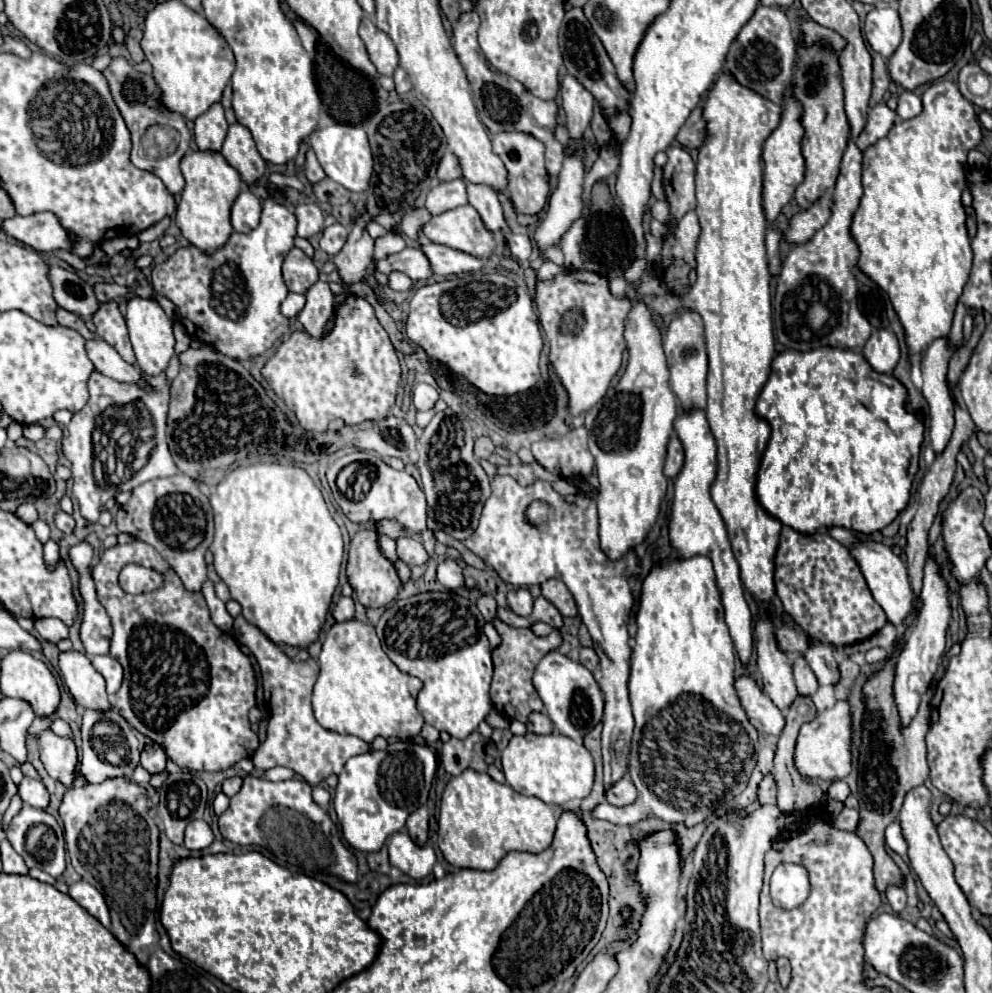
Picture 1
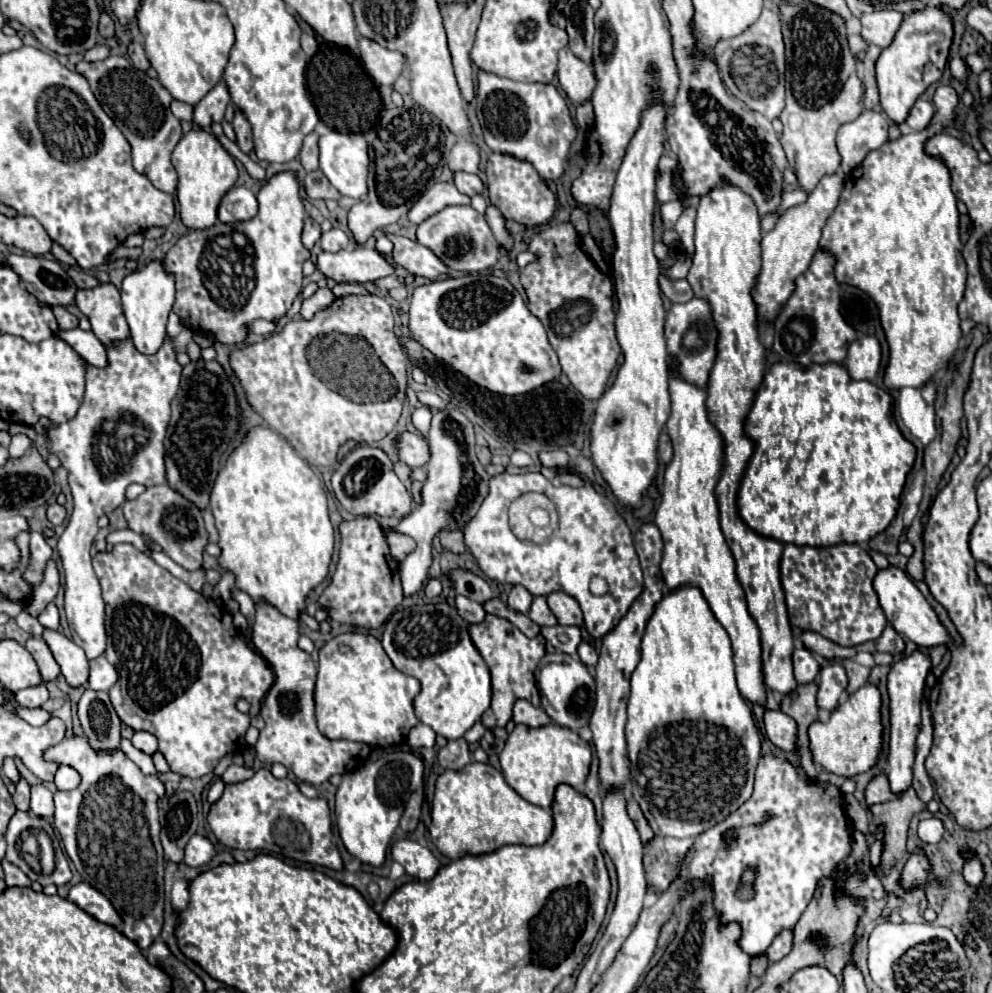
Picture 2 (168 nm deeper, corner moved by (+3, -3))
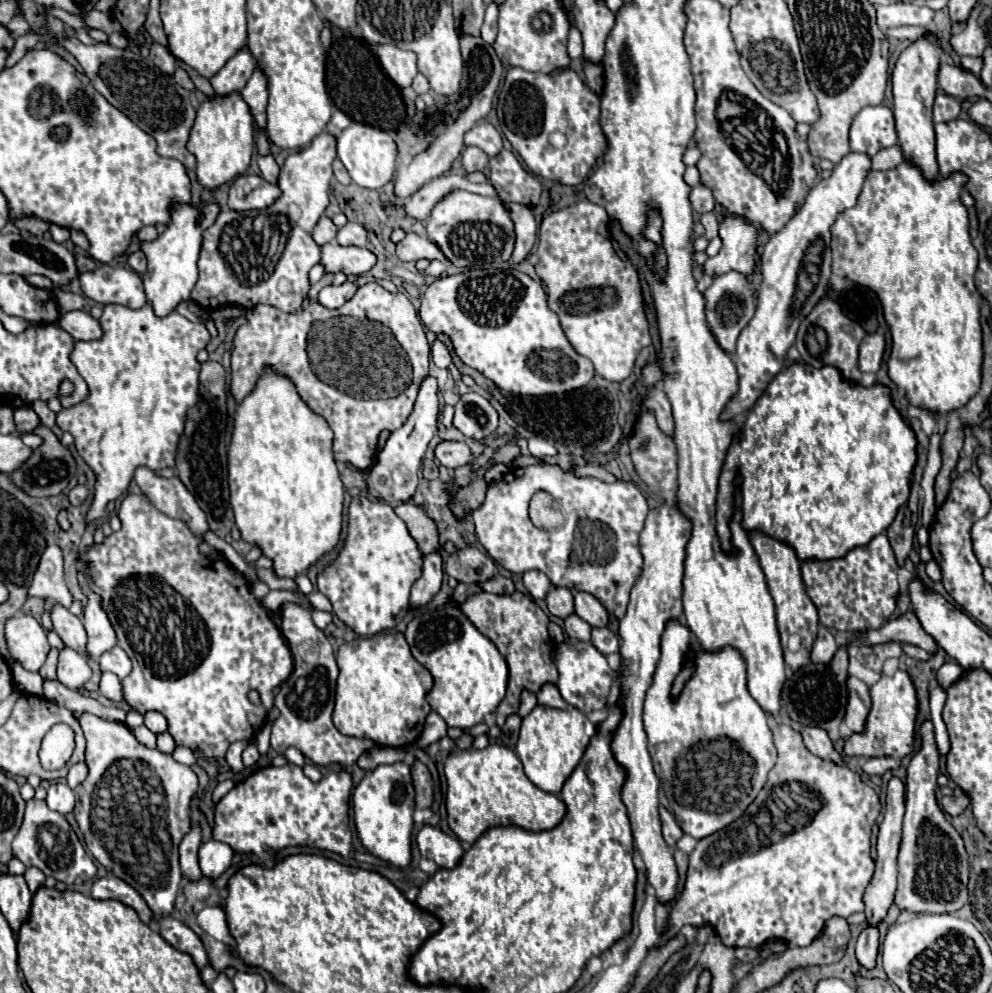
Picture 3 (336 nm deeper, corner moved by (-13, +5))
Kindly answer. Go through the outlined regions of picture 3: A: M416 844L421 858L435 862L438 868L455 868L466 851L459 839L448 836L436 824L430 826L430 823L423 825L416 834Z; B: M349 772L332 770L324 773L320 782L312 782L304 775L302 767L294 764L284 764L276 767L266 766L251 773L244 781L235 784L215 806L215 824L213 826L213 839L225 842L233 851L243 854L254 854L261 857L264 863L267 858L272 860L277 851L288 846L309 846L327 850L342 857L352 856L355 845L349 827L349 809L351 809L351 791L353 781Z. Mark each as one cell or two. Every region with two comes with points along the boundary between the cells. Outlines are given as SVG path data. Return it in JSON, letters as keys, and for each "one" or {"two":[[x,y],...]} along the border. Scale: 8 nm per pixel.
{"A":"one","B":"one"}

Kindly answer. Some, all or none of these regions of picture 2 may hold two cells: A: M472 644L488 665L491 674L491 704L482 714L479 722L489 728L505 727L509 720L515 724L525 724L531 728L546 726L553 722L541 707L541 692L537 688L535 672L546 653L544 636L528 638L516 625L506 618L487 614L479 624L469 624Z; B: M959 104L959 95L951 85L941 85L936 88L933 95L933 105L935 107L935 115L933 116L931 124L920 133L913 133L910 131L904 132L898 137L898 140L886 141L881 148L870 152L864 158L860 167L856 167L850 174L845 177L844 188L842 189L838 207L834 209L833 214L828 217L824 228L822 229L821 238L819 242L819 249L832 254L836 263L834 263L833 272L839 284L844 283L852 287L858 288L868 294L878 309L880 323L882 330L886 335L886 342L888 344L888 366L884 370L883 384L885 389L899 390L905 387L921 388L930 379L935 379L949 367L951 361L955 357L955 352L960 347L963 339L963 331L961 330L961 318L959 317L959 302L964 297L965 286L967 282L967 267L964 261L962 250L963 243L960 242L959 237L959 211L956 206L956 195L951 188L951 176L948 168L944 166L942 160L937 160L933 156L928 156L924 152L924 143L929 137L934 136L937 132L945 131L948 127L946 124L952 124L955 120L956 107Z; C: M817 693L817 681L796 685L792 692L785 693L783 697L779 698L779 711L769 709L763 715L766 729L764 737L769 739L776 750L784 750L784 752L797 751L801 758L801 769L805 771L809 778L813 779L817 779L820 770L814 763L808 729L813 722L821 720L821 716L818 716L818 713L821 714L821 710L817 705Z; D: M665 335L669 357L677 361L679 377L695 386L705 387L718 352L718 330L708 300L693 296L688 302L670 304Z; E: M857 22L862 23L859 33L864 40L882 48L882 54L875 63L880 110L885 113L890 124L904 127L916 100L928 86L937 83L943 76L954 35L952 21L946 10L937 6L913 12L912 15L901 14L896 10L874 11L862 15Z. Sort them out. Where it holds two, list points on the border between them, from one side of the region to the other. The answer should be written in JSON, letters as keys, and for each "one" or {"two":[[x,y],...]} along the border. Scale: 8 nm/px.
{"A":{"two":[[540,707],[527,699],[521,698],[512,707],[512,719]]},"B":"one","C":{"two":[[779,711],[783,711],[795,721],[798,736],[797,750]]},"D":"one","E":{"two":[[905,15],[891,42],[882,49]]}}

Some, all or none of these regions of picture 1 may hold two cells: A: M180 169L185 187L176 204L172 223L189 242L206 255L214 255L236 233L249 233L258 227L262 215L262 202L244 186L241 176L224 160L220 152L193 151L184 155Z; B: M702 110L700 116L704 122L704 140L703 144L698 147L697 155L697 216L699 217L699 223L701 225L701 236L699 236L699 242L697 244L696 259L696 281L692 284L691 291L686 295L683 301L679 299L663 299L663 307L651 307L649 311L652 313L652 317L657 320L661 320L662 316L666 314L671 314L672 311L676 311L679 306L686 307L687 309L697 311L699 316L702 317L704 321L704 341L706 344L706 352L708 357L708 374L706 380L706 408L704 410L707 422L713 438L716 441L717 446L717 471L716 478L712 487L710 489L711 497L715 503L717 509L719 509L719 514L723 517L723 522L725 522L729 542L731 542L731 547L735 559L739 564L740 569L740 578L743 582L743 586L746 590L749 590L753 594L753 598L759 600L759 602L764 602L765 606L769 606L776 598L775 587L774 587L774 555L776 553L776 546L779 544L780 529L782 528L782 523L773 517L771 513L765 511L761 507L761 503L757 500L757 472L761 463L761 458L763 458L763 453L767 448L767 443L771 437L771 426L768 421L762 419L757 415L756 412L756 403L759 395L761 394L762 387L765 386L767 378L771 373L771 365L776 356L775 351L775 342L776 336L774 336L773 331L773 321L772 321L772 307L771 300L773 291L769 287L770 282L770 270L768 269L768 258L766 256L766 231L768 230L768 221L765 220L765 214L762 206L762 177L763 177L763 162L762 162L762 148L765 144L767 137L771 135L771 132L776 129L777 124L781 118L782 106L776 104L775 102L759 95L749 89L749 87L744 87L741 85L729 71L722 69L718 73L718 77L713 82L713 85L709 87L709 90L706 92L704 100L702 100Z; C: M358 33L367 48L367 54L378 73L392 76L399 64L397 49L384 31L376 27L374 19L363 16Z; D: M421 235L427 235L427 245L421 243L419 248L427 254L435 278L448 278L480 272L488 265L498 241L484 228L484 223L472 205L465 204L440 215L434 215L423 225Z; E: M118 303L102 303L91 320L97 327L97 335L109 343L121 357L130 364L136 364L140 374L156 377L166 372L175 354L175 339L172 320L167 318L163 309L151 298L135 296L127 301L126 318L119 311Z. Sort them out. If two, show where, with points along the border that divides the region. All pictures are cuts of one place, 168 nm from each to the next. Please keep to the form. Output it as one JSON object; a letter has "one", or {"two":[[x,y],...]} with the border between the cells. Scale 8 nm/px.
{"A":{"two":[[244,186],[234,199],[230,209],[230,222],[234,231]]},"B":"one","C":"one","D":{"two":[[427,241],[463,250],[472,255],[479,256],[487,262]]},"E":{"two":[[126,318],[127,335],[136,363]]}}

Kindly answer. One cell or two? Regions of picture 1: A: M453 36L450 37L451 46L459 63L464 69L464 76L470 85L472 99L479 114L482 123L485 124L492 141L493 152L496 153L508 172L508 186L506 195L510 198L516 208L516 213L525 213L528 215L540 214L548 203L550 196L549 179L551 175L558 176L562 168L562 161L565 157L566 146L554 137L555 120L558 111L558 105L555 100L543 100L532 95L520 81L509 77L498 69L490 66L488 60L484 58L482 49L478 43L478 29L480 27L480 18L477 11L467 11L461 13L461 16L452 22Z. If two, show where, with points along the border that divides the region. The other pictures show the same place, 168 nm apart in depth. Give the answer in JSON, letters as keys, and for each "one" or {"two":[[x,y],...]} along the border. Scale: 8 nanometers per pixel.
{"A":{"two":[[491,135],[503,130],[520,130],[535,136],[545,146],[545,167],[550,175]]}}

